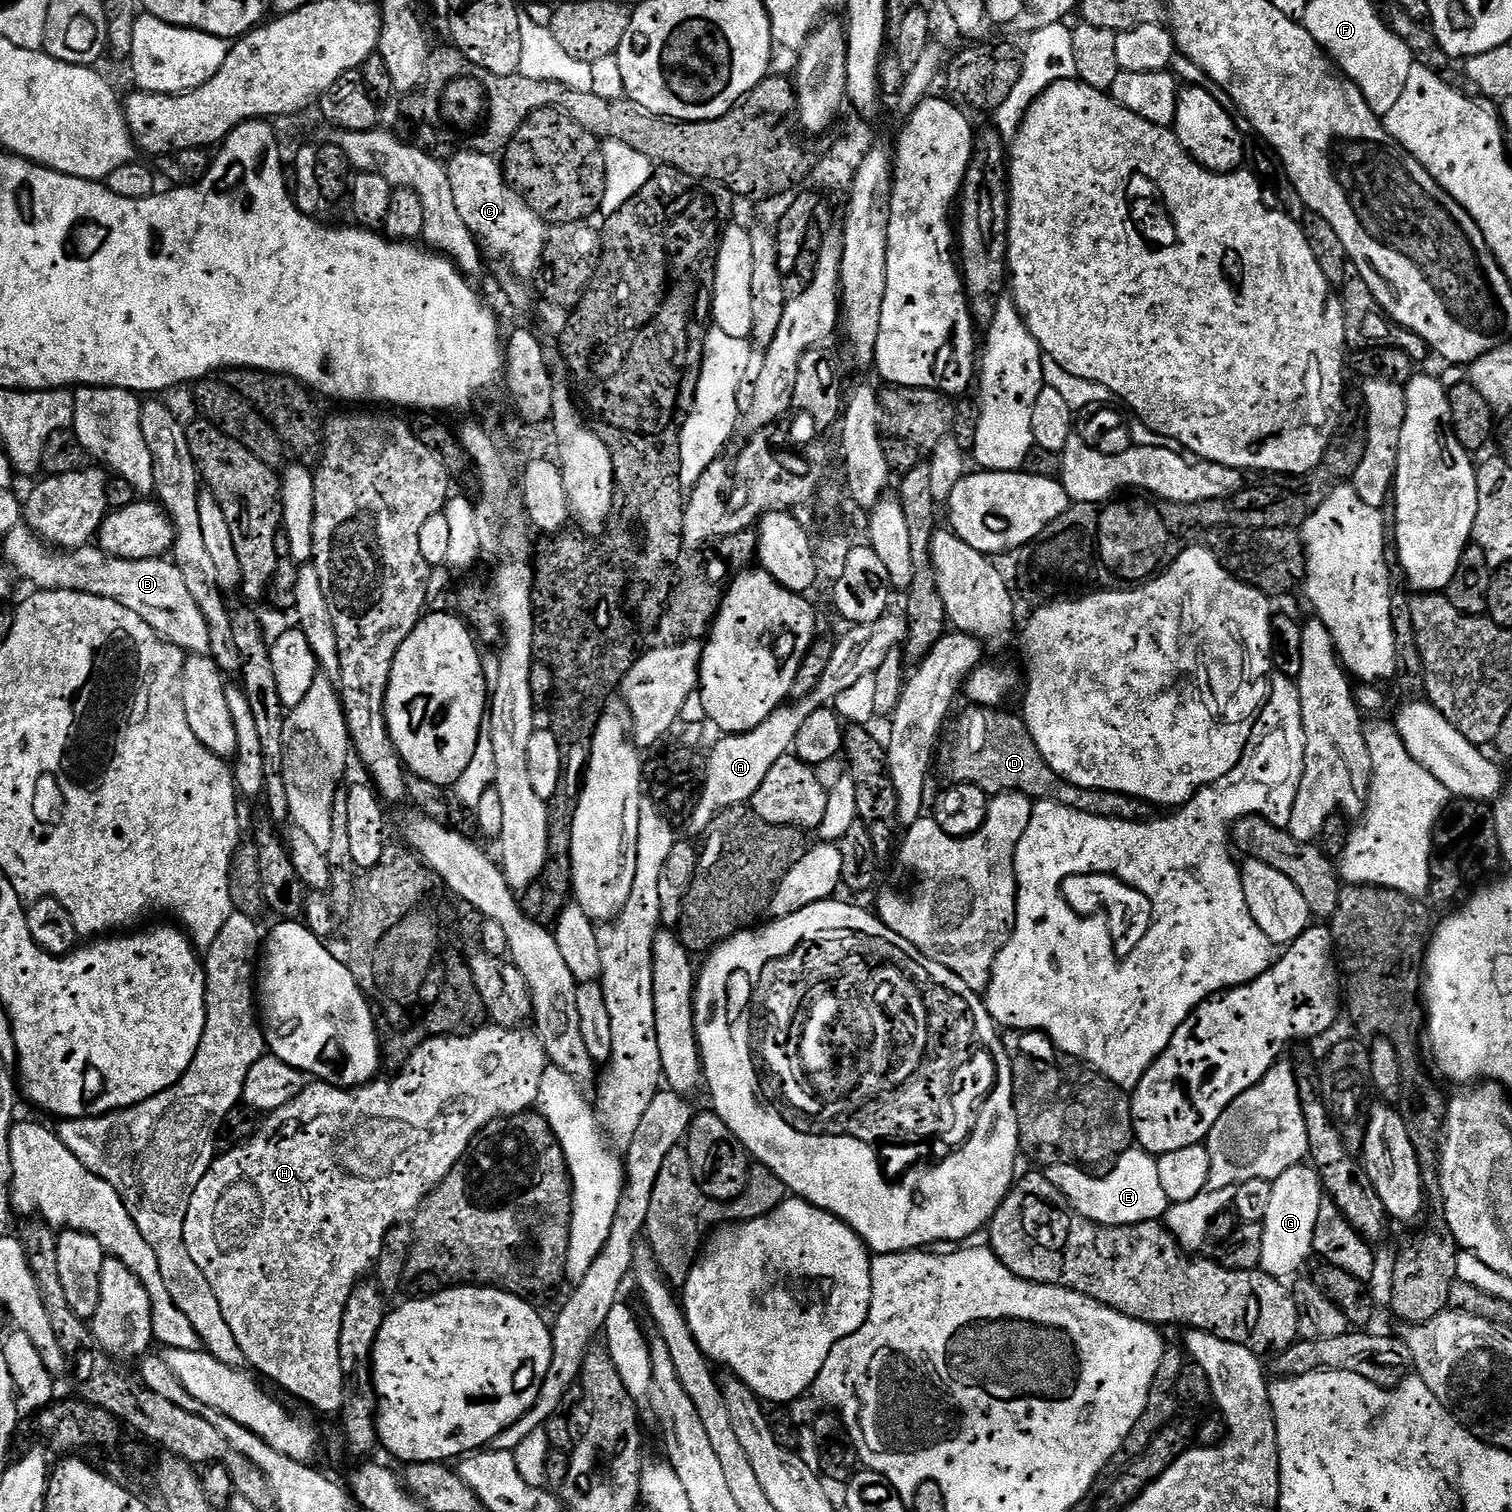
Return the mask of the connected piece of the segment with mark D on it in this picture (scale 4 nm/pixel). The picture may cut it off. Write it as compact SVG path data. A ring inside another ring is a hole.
M968 706L968 709L960 716L956 724L956 741L952 744L952 761L948 768L952 771L951 779L961 784L973 784L982 791L987 792L989 797L1000 796L1003 792L1021 792L1026 794L1032 801L1053 800L1067 808L1078 810L1082 814L1094 814L1098 818L1114 818L1115 820L1146 820L1153 815L1153 805L1145 800L1139 800L1133 796L1127 796L1121 792L1110 790L1098 790L1097 788L1079 788L1064 780L1042 758L1038 746L1034 746L1034 738L1030 738L1030 730L1024 725L1023 715L1012 712L1003 712L1003 707L979 707Z

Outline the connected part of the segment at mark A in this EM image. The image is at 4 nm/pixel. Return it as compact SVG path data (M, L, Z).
M887 612L877 622L853 624L847 629L849 632L845 634L841 640L837 639L834 643L834 654L830 654L830 666L826 666L826 674L822 674L822 682L818 682L818 686L810 694L806 694L806 698L801 700L792 700L790 706L782 706L778 710L774 710L774 714L770 714L770 718L766 718L766 722L762 722L762 726L754 726L754 730L749 732L733 732L725 735L724 740L720 740L712 748L712 753L707 753L706 767L708 776L704 780L704 792L700 796L700 801L691 816L687 817L686 825L692 832L707 833L712 820L718 813L727 808L732 808L736 804L747 805L751 801L754 790L758 790L758 786L762 786L762 781L766 778L766 773L770 771L770 766L774 766L774 762L778 762L778 758L789 755L793 751L796 735L802 726L802 722L806 722L806 718L810 718L810 714L814 714L814 710L819 708L827 708L835 705L838 694L843 694L846 690L850 690L850 686L855 686L858 678L866 678L873 675L880 665L884 663L884 659L894 648L900 648L904 641L908 639L908 622L905 615Z

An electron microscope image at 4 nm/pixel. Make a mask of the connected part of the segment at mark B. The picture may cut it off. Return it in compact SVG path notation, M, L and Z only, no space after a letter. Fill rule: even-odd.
M27 523L14 526L2 537L3 563L17 577L29 580L36 590L70 590L110 598L126 610L134 610L150 630L154 630L168 644L178 646L186 654L207 653L210 648L208 623L175 562L168 558L158 560L127 560L114 558L98 546L71 550L50 550ZM17 572L17 573L16 573Z

